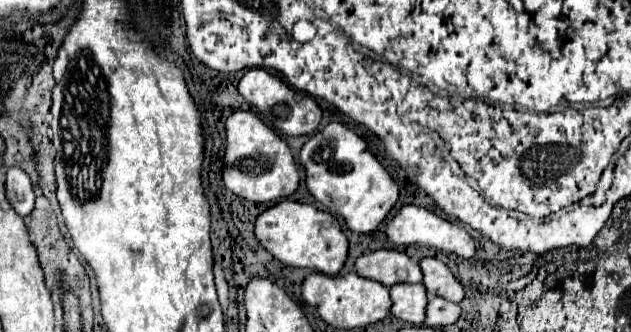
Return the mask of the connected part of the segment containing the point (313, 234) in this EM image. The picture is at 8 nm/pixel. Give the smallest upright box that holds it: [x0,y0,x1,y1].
[256,200,348,276]

